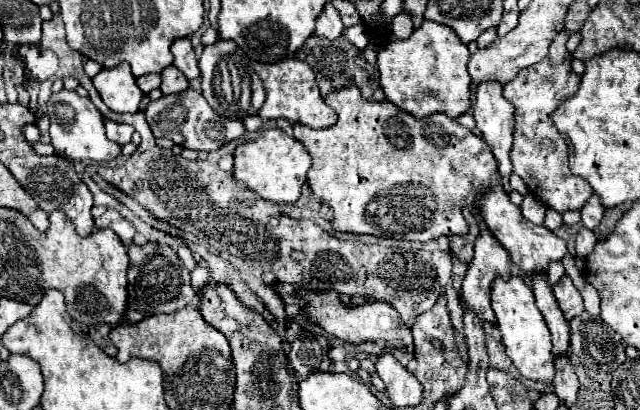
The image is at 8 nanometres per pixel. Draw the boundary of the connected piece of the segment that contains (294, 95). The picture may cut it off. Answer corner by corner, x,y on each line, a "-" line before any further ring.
284,59
276,63
254,61
252,69
258,71
264,83
264,91
266,91
266,101
258,111
262,119
286,117
290,123
302,123
302,125
308,125
310,129
322,129
322,127
330,127
332,123
336,123
336,113
324,103
320,89
316,85
314,71
310,69
308,63
300,59

